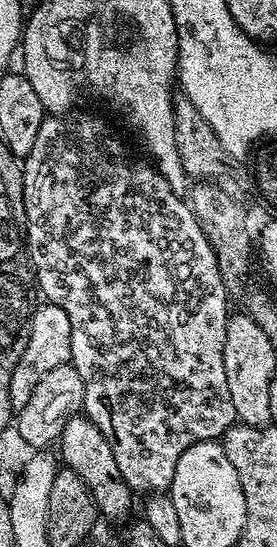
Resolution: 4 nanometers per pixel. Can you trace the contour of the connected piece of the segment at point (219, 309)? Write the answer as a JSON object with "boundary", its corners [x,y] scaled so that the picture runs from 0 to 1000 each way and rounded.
{"boundary":[[[271,207],[159,214],[148,241],[134,241],[134,258],[119,263],[119,278],[105,278],[79,298],[97,389],[90,457],[112,463],[105,479],[119,488],[137,536],[206,563],[235,563],[235,578],[249,578],[249,600],[264,600],[253,667],[278,673],[278,687],[292,687],[292,702],[307,702],[296,755],[325,771],[350,775],[379,804],[394,804],[408,835],[422,839],[422,856],[437,856],[444,881],[466,885],[477,898],[588,899],[614,890],[625,863],[639,863],[639,841],[653,841],[653,826],[715,808],[801,803],[809,790],[852,777],[841,731],[827,726],[827,700],[812,697],[805,656],[827,539],[798,512],[776,457],[747,437],[733,408],[708,399],[700,382],[664,364],[664,371],[646,364],[657,360],[625,344],[610,344],[596,322],[542,294],[513,296],[458,276],[455,263],[386,232],[379,218],[343,208]]]}

